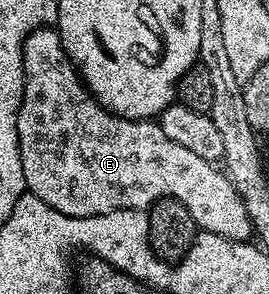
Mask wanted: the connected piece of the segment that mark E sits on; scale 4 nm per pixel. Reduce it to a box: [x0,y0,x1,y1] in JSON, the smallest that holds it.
[17,27,253,241]

